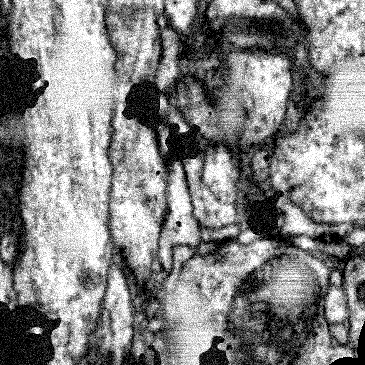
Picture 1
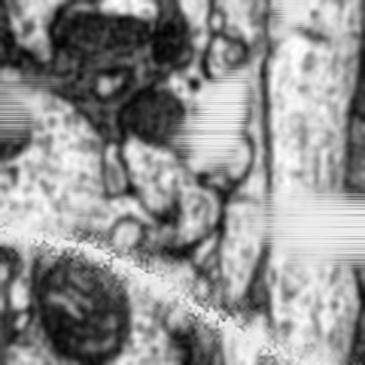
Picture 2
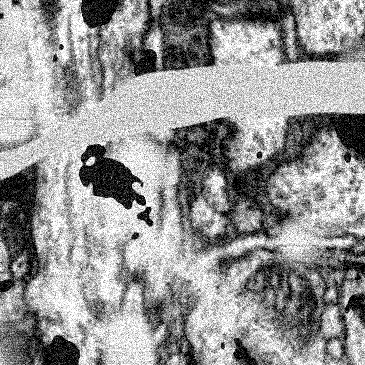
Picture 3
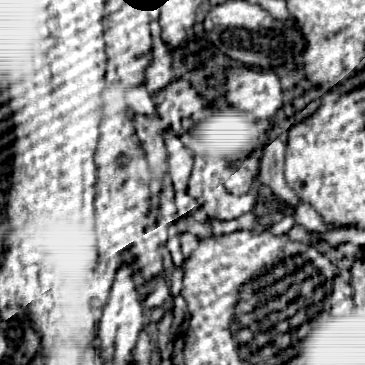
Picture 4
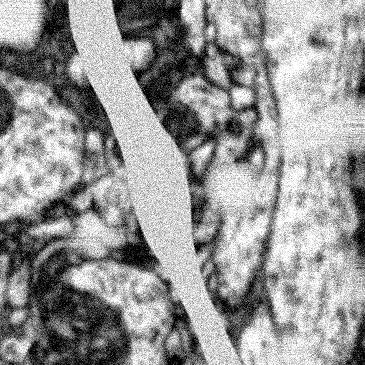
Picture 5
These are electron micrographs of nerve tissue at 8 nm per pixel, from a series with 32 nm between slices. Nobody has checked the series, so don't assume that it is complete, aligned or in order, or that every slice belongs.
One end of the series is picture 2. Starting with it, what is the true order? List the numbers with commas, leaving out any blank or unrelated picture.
2, 5, 4, 1, 3

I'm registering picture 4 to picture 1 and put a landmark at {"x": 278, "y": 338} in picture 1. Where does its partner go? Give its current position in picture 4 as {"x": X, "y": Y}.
{"x": 283, "y": 333}

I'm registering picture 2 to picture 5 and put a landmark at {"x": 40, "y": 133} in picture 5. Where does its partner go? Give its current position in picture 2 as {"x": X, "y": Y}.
{"x": 57, "y": 151}

